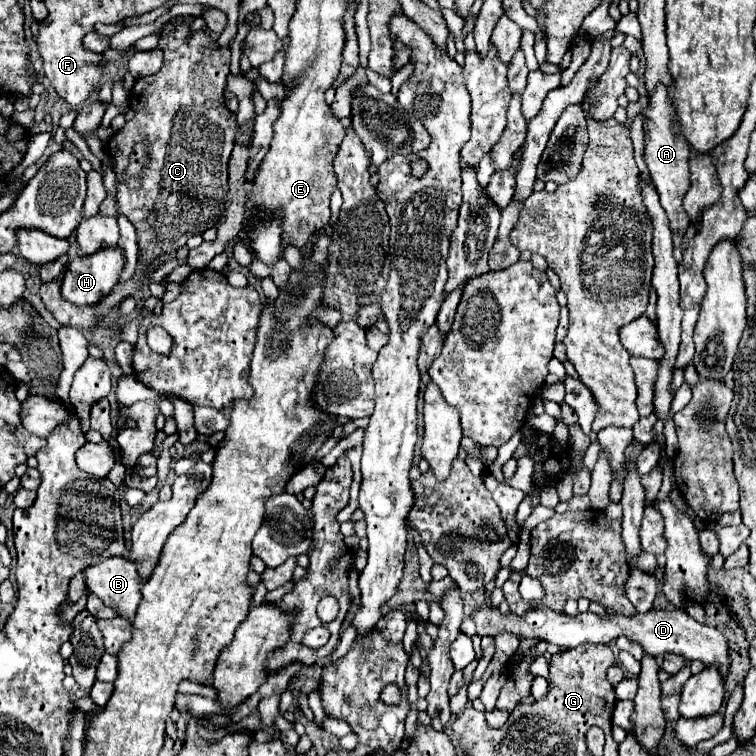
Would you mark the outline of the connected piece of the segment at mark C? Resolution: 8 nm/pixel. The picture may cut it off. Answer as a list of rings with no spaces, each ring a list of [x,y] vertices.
[[[186,20],[174,30],[170,26],[164,28],[164,36],[160,38],[158,45],[164,50],[162,68],[152,76],[136,80],[134,90],[130,92],[130,108],[134,110],[134,118],[126,122],[126,126],[118,130],[106,144],[118,172],[128,166],[128,156],[136,142],[148,140],[152,144],[148,150],[148,170],[144,170],[140,178],[128,178],[124,182],[118,182],[118,208],[136,226],[140,256],[144,260],[154,260],[164,252],[172,254],[182,248],[190,236],[202,234],[204,230],[216,226],[216,222],[224,214],[224,206],[228,200],[228,160],[238,134],[236,114],[224,106],[226,76],[230,74],[230,66],[226,64],[230,62],[230,52],[218,50],[218,44],[212,42],[210,36],[204,32],[188,36],[190,22],[192,20]]]

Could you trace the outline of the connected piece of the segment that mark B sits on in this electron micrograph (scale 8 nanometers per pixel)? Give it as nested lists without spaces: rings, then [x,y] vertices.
[[[116,556],[112,560],[104,560],[100,564],[94,564],[86,570],[86,580],[88,580],[88,590],[94,592],[96,596],[102,598],[102,602],[110,608],[114,608],[118,612],[118,616],[122,618],[128,618],[132,620],[136,616],[136,610],[138,610],[138,604],[142,600],[142,586],[144,586],[144,578],[140,578],[138,574],[138,568],[132,560],[128,558],[122,558],[122,556]]]

